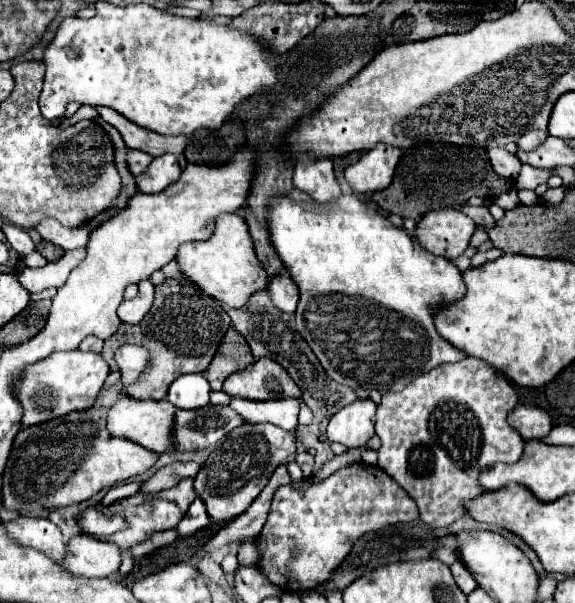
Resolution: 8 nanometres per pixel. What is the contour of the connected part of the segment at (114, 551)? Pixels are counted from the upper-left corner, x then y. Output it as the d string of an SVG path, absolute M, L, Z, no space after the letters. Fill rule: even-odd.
M79 534L67 544L67 558L59 562L65 570L85 578L111 576L121 566L121 548L111 542Z

